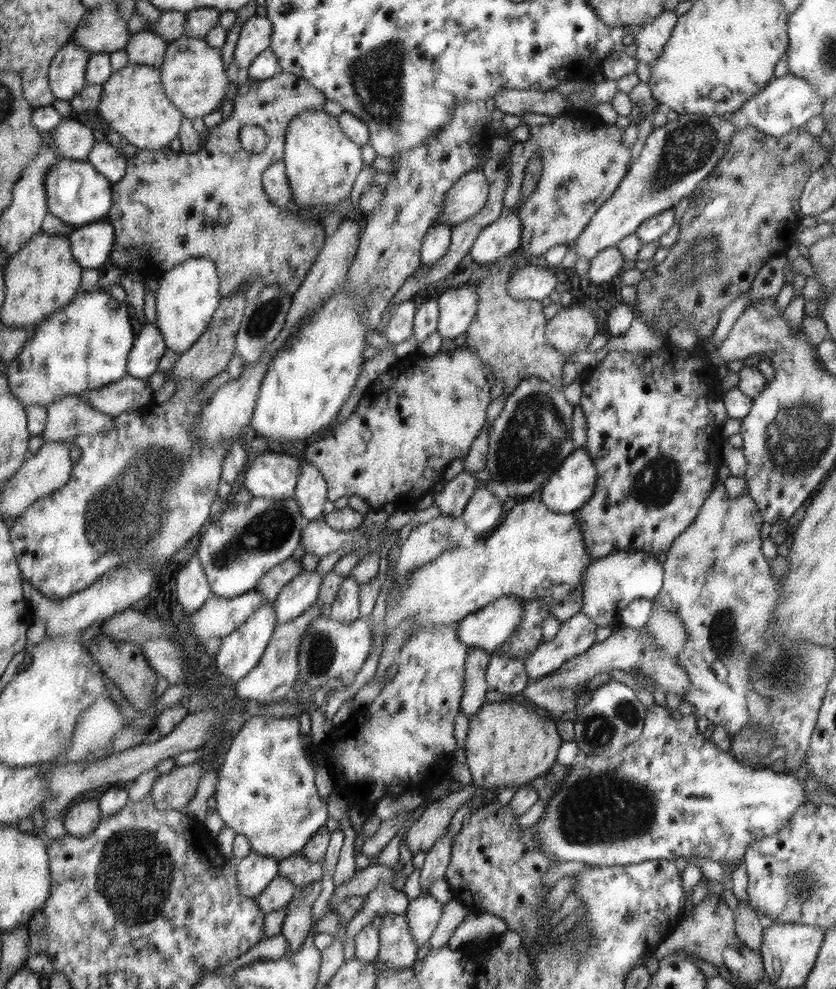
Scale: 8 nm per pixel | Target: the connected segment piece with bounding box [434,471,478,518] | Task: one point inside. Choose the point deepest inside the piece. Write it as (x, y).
(457, 493)

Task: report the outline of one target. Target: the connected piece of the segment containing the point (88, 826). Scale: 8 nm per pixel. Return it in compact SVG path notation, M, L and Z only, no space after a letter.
M98 794L85 795L70 806L64 820L67 834L72 836L88 836L102 818L99 809Z

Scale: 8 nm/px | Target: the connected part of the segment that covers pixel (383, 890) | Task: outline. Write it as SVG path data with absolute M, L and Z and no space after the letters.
M380 881L364 898L362 909L348 922L347 938L343 944L344 961L355 959L354 937L375 917L386 918L390 914L403 914L402 909L408 908L410 900L402 890L397 890L390 883Z

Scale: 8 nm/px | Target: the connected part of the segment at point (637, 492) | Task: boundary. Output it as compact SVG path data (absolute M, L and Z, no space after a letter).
M668 338L661 348L650 351L654 351L654 354L642 355L640 362L638 362L638 355L635 353L622 353L620 350L608 351L604 359L592 370L588 382L582 384L583 393L579 405L584 411L587 424L587 442L584 448L588 449L592 458L595 458L595 464L599 468L599 482L595 495L592 496L588 504L584 504L580 510L573 513L577 516L579 524L583 525L583 540L586 540L586 547L595 560L605 558L616 552L640 551L648 555L659 556L660 551L668 551L676 537L684 532L698 516L700 507L708 500L708 496L711 496L716 486L719 469L724 465L723 446L727 440L723 438L714 415L708 409L708 398L717 398L716 396L720 394L717 391L717 384L720 384L718 367L704 358L698 358L694 354L694 349L676 347Z

